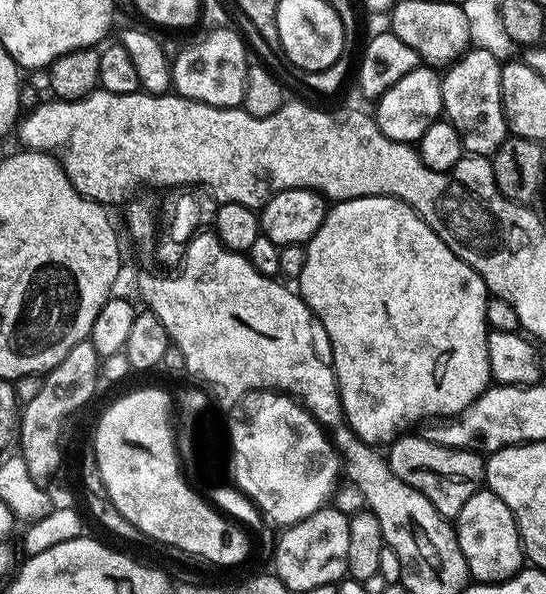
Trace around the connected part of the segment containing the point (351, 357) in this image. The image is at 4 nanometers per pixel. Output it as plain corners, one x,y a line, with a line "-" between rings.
359,197
349,201
335,202
324,217
322,227
306,242
306,267
302,267
302,275
298,278
298,292
304,302
312,309
312,313
326,327
326,335
332,348
332,366
336,372
336,385
340,389
340,405
344,408
347,425
357,433
368,445
379,446
379,441
388,443
397,435
403,434
411,421
419,417
423,419
439,419
460,413
470,403
474,403
490,387
493,380
490,371
490,355
488,354
488,334
490,326
487,321
487,303
490,298
486,283
474,267
470,267
435,231
421,219
412,208
393,197

